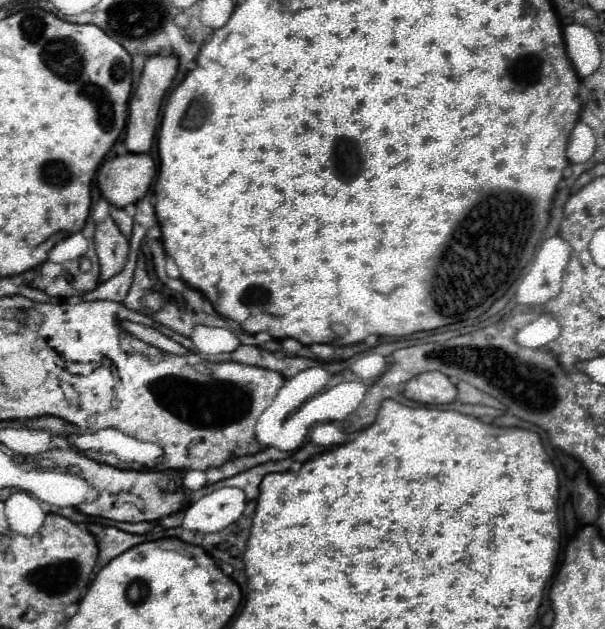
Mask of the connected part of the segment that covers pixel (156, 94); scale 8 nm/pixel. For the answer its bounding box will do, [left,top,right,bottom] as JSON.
[124,54,178,154]

